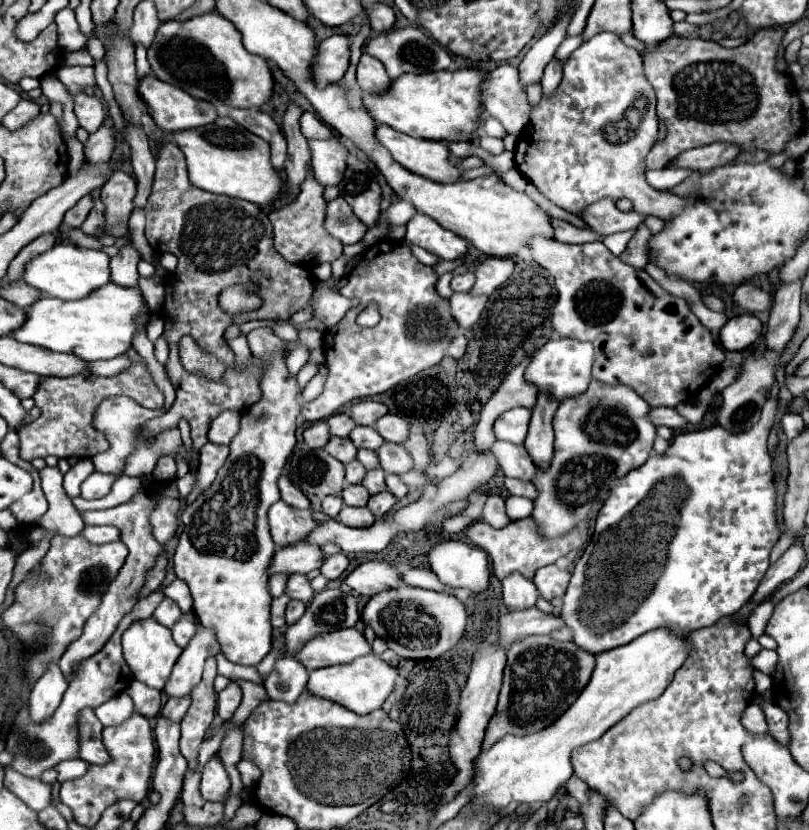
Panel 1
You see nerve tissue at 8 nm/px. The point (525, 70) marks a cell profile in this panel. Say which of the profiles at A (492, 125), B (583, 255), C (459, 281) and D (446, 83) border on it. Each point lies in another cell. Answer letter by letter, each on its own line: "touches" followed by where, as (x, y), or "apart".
A: apart
B: apart
C: apart
D: apart

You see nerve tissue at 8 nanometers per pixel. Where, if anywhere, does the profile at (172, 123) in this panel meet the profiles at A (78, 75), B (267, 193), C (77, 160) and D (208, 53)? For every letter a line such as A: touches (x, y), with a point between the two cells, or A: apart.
A: apart
B: touches (196, 127)
C: apart
D: touches (183, 89)

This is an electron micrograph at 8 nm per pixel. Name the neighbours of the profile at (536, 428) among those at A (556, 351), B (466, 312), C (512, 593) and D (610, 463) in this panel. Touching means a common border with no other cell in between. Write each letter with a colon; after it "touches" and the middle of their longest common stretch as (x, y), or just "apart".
A: touches (549, 398)
B: apart
C: apart
D: touches (553, 440)

